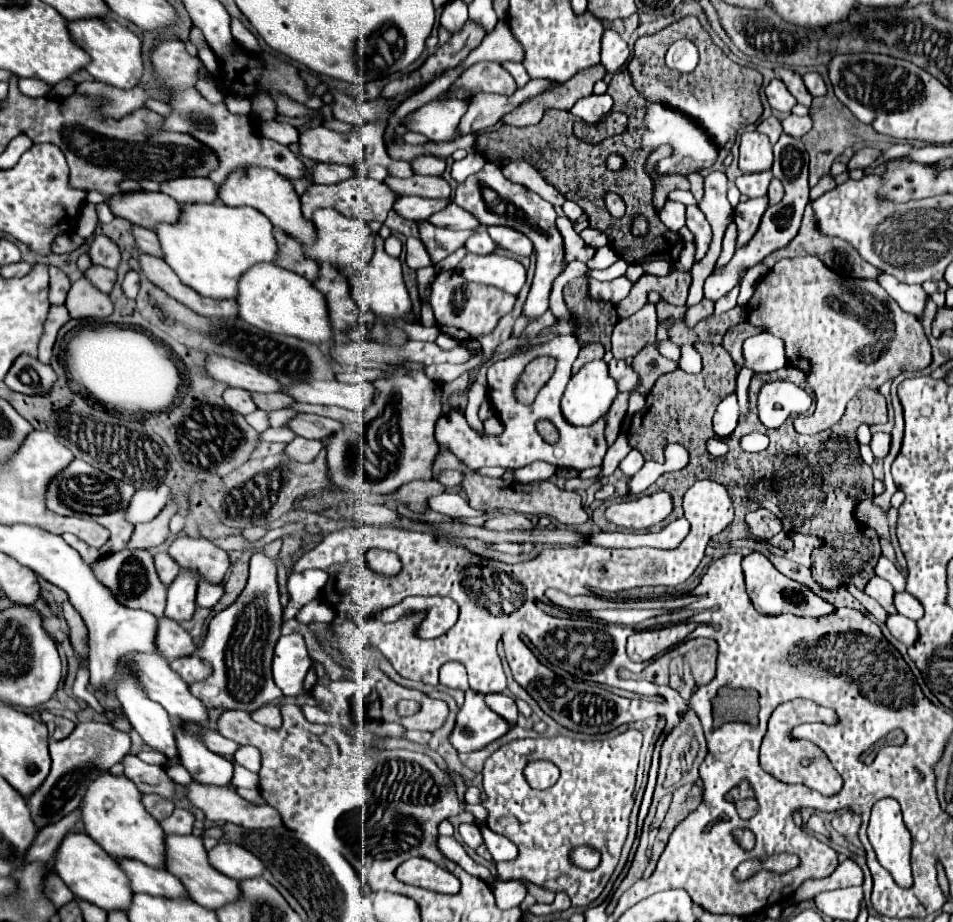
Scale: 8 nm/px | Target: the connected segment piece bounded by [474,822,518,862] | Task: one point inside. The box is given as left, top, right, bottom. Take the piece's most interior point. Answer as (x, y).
(502, 850)

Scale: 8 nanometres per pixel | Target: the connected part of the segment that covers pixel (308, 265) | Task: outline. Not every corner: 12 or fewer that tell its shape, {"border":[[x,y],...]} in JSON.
{"border":[[274,230],[274,262],[312,282],[320,266],[302,256],[302,244]]}

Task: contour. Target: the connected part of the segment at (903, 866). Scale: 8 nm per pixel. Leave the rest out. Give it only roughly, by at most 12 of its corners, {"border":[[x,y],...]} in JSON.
{"border":[[874,804],[868,838],[898,886],[912,886],[900,805]]}

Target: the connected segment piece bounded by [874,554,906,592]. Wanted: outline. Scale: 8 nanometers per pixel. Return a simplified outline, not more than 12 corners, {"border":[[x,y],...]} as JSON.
{"border":[[882,554],[874,572],[896,592],[906,586],[904,574]]}

